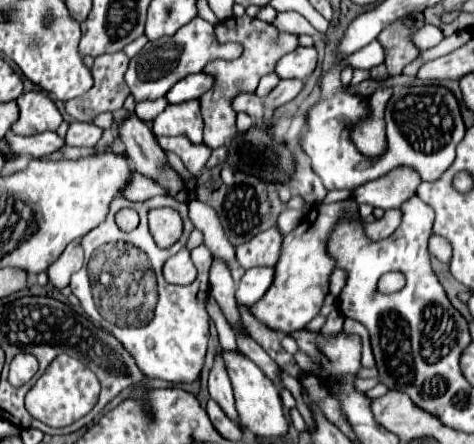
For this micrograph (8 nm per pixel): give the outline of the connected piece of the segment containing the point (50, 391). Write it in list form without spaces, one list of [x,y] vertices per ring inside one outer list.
[[[58,355],[48,365],[48,371],[44,371],[44,375],[28,391],[26,409],[32,417],[40,419],[50,427],[66,427],[92,411],[100,391],[100,382],[92,371],[88,371],[88,367],[84,367],[78,359],[70,355]]]

